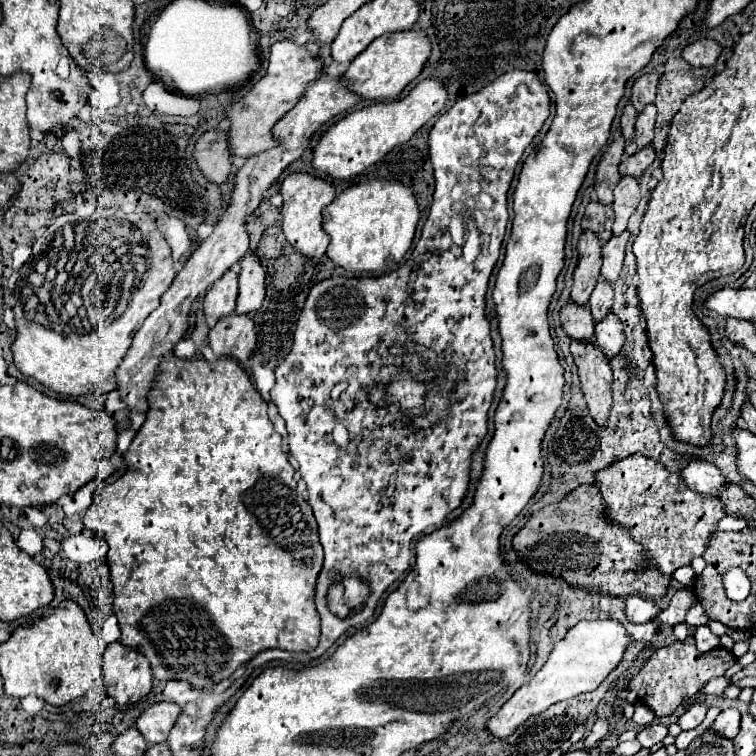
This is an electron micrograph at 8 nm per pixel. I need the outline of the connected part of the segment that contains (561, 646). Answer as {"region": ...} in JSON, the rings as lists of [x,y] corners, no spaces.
{"region":[[[579,621],[565,633],[561,641],[555,643],[549,659],[537,671],[537,675],[527,685],[517,689],[511,699],[503,703],[503,707],[489,719],[487,731],[497,739],[507,739],[523,721],[539,715],[549,705],[597,689],[609,671],[621,661],[627,643],[627,631],[619,621]]]}

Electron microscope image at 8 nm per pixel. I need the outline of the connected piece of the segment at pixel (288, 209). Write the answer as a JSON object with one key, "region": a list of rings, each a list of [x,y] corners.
{"region":[[[291,173],[285,177],[279,189],[283,197],[283,207],[281,207],[281,229],[287,237],[287,241],[293,245],[293,249],[305,257],[321,257],[329,245],[329,237],[321,229],[321,209],[329,205],[335,197],[335,187],[319,177],[307,175],[307,173]]]}

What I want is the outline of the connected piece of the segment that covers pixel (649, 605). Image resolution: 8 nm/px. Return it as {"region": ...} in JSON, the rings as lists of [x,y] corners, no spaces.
{"region":[[[627,597],[625,599],[625,615],[631,623],[647,623],[657,613],[659,613],[659,607],[649,599],[641,599],[641,597]]]}

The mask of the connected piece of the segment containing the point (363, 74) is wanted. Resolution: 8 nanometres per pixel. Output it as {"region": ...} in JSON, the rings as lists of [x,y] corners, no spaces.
{"region":[[[419,29],[399,31],[391,35],[377,37],[363,53],[359,53],[347,71],[341,75],[341,83],[355,95],[371,101],[397,99],[401,91],[419,75],[431,53],[431,41]]]}

